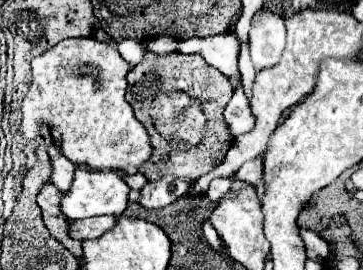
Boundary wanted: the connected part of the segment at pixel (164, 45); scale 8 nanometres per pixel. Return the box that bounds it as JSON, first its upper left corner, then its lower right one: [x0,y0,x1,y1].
[147,38,177,54]

